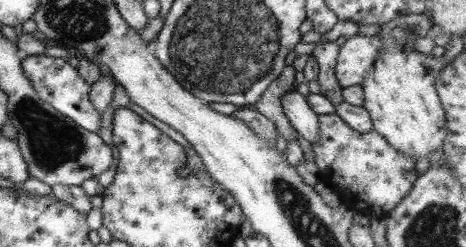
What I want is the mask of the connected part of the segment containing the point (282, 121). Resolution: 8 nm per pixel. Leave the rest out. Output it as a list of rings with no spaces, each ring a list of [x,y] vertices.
[[[290,65],[284,66],[281,73],[265,87],[265,91],[259,95],[257,101],[250,107],[257,110],[262,116],[273,122],[277,133],[285,141],[297,139],[297,132],[293,131],[293,126],[289,124],[289,119],[283,113],[281,108],[281,97],[287,92],[291,92],[291,86],[297,83],[293,74],[296,71]]]

